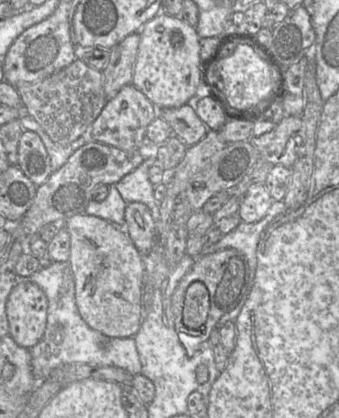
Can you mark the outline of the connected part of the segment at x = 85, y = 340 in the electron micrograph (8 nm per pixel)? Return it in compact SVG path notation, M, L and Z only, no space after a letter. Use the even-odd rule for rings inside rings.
M69 260L53 262L46 268L39 269L29 277L18 277L20 281L37 284L48 299L47 324L42 339L29 349L32 373L37 382L48 378L58 367L69 363L85 363L96 366L115 366L129 372L132 376L142 374L136 341L134 337L107 337L92 329L79 314L75 299L74 274L70 272ZM65 281L67 288L61 287Z

